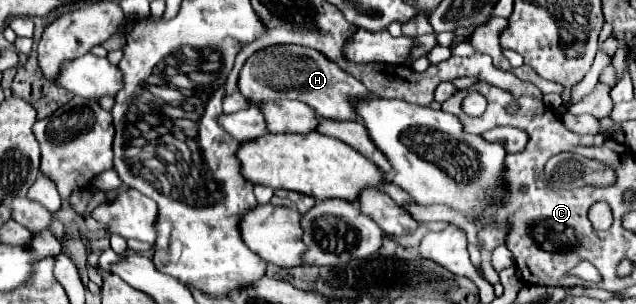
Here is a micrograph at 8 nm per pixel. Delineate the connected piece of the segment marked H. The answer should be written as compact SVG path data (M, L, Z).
M269 46L255 52L243 66L239 76L239 92L249 102L267 102L275 98L293 98L311 104L321 118L355 120L355 100L367 100L371 94L349 72L327 60L321 52L305 46Z

